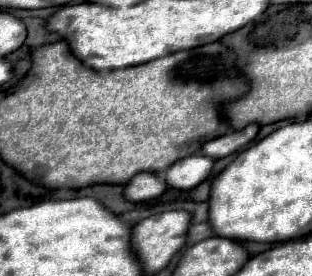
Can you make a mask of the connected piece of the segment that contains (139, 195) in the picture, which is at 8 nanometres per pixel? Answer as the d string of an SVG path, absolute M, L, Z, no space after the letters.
M137 173L127 185L125 185L125 199L129 201L149 201L149 199L157 199L167 191L163 177L159 177L157 173Z

